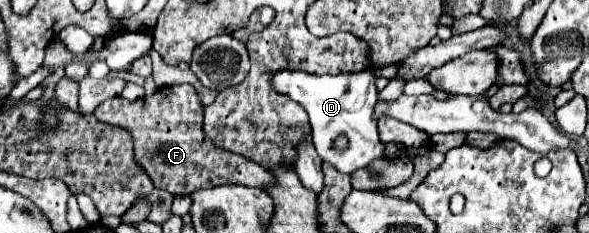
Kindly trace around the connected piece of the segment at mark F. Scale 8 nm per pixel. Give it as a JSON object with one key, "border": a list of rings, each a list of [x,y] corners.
{"border":[[[190,83],[162,87],[152,97],[142,97],[134,103],[126,103],[124,97],[114,97],[100,103],[94,109],[98,121],[126,127],[134,139],[134,159],[154,181],[156,189],[164,189],[172,195],[190,195],[198,189],[216,185],[248,185],[248,187],[274,187],[274,175],[254,161],[218,149],[202,131],[202,103],[196,89]]]}

